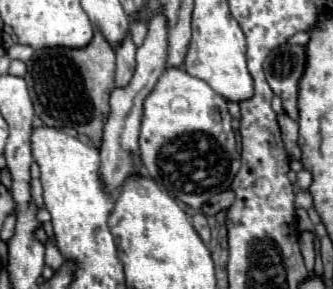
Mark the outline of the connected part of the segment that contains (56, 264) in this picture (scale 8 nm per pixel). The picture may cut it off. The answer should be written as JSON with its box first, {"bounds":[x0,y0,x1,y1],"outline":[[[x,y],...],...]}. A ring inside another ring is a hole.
{"bounds":[42,222,64,270],"outline":[[[51,222],[42,224],[48,237],[45,245],[45,264],[50,266],[54,270],[58,270],[64,263],[64,257],[60,254],[57,247],[56,240],[53,233],[53,226]]]}

